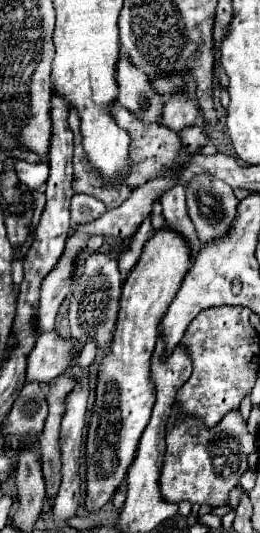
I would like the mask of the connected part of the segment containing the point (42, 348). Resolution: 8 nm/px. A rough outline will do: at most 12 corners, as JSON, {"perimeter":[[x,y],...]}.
{"perimeter":[[57,331],[27,355],[27,383],[51,383],[73,359]]}

